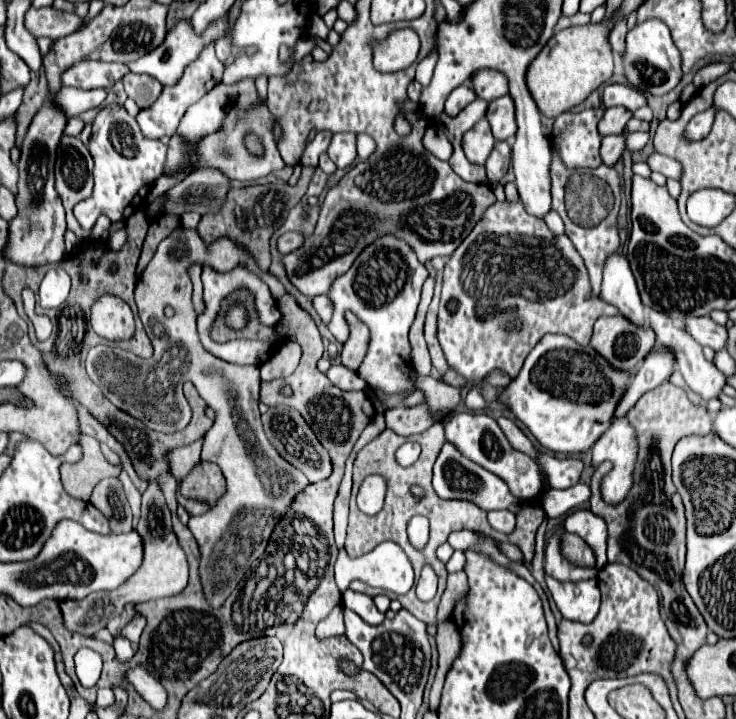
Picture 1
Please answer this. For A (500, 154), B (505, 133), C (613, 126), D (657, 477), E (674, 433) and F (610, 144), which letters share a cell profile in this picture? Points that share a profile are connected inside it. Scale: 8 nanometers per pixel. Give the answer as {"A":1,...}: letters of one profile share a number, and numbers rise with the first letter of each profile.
{"A":1,"B":2,"C":3,"D":4,"E":4,"F":5}

